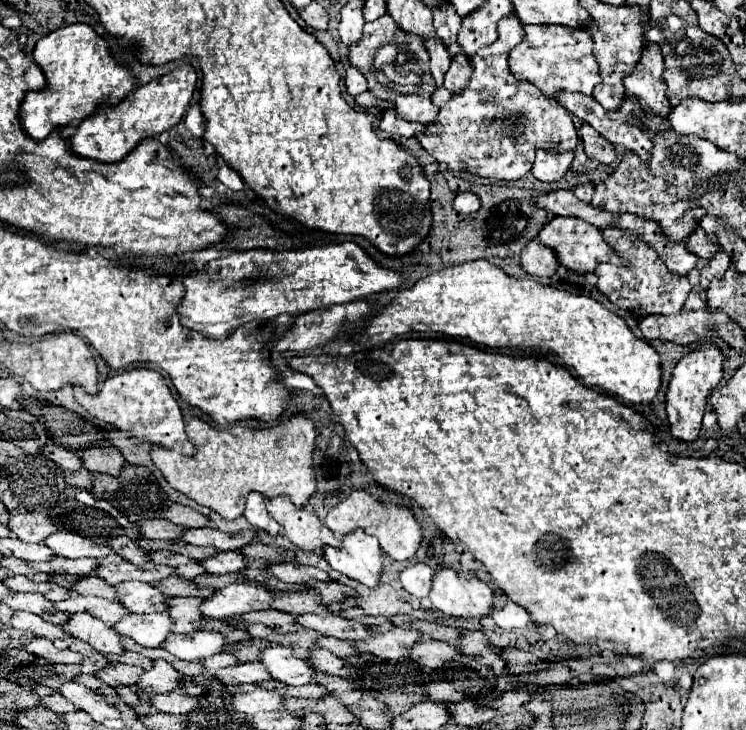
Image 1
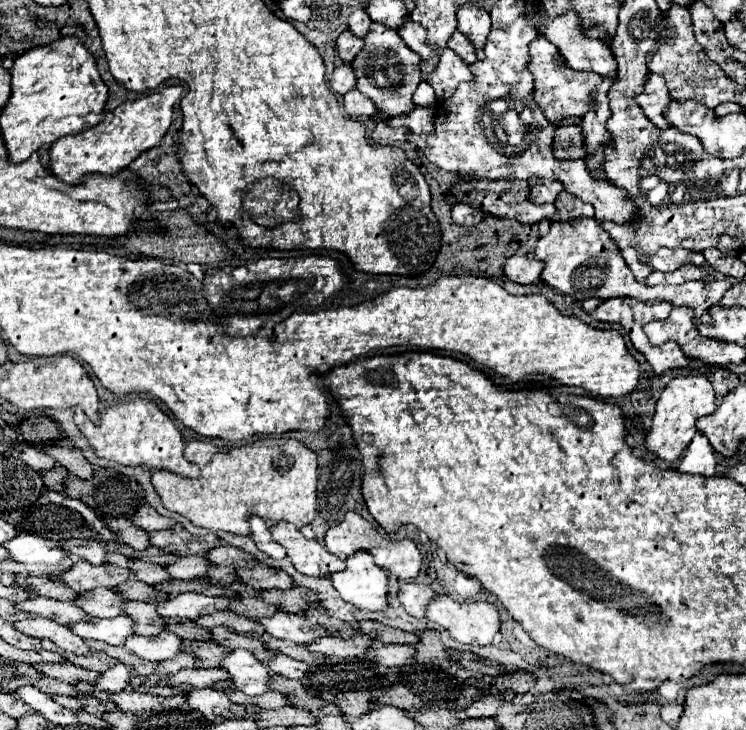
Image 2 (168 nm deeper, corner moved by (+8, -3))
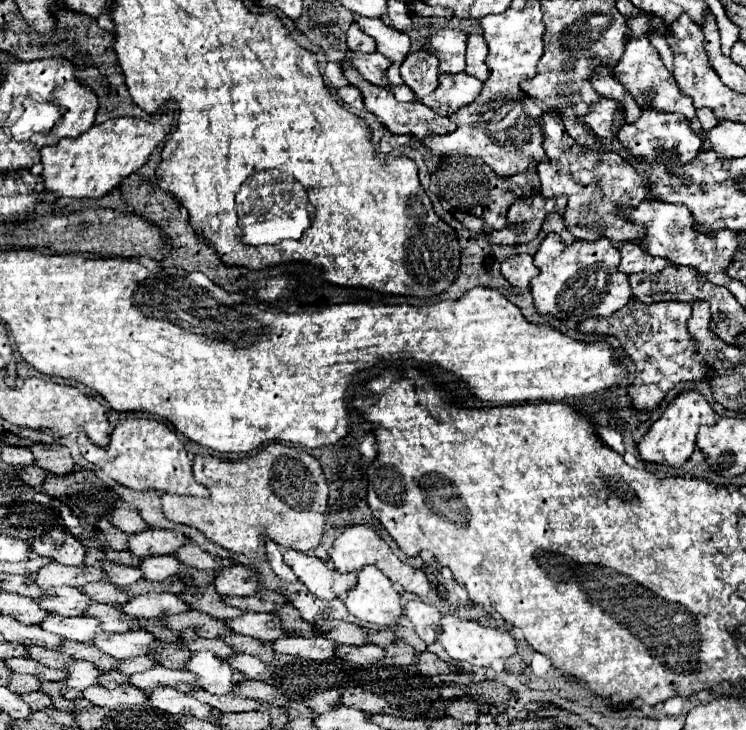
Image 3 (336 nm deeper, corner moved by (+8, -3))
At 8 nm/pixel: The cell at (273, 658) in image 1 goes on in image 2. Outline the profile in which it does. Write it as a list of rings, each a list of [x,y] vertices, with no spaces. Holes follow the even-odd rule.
[[[232,650],[218,664],[218,668],[228,672],[228,680],[234,684],[234,690],[248,696],[256,696],[268,690],[270,670],[266,664],[258,662],[248,650]]]

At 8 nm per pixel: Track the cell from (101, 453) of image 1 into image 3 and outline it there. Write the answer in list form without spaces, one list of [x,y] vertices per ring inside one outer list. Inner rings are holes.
[[[30,444],[30,450],[36,458],[36,466],[52,474],[70,474],[76,470],[72,456],[66,450],[58,450],[58,444]]]

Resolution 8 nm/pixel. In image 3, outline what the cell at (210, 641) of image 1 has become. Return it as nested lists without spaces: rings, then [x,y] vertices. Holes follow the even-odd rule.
[[[132,630],[126,634],[108,634],[108,632],[98,632],[92,644],[96,644],[100,650],[106,654],[118,658],[118,660],[128,660],[136,658],[142,654],[150,654],[150,644],[154,642],[152,632],[148,630]]]

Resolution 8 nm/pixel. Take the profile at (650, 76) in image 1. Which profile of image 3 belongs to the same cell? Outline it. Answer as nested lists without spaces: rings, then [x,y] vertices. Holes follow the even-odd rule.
[[[644,108],[642,116],[640,116],[640,120],[636,120],[636,124],[624,124],[624,128],[620,128],[618,140],[630,150],[632,156],[644,156],[644,158],[652,160],[656,154],[656,146],[666,146],[666,148],[676,148],[680,154],[684,154],[684,160],[680,160],[680,162],[688,162],[702,148],[702,138],[688,126],[690,124],[684,124],[684,120],[680,120],[680,116],[676,116],[676,114],[666,114],[666,112],[656,112],[656,110]]]

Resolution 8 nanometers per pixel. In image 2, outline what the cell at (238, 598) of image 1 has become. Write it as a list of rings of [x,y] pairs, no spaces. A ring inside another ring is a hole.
[[[176,594],[158,604],[158,614],[162,618],[188,618],[196,620],[198,616],[212,614],[216,610],[226,610],[228,600],[220,600],[220,596],[204,596],[204,594]]]

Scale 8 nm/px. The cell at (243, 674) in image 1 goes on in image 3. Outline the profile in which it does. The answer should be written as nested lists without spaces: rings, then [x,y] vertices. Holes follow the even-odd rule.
[[[156,666],[152,670],[134,674],[130,678],[130,684],[134,684],[136,688],[140,688],[144,692],[150,692],[152,688],[158,688],[158,686],[178,686],[180,682],[196,684],[196,676],[192,676],[190,672],[184,672],[184,670],[170,670],[164,666]]]

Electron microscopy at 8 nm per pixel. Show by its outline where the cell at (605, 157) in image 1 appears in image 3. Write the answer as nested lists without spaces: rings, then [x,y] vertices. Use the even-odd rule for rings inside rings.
[[[550,112],[542,115],[540,125],[544,128],[544,148],[548,158],[560,156],[564,150],[568,150],[574,140],[568,136],[560,115],[556,112]]]

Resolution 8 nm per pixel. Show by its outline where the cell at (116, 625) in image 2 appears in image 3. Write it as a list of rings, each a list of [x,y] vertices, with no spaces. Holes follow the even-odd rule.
[[[50,614],[40,624],[44,630],[54,632],[62,636],[64,640],[76,640],[76,642],[92,642],[92,636],[100,630],[100,622],[92,620],[92,616],[76,616],[76,618],[64,618]]]

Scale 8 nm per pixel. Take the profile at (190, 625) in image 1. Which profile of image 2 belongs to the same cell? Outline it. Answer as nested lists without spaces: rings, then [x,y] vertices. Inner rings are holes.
[[[126,602],[122,604],[122,612],[134,620],[134,632],[138,636],[152,636],[164,630],[164,618],[156,616],[156,604]]]

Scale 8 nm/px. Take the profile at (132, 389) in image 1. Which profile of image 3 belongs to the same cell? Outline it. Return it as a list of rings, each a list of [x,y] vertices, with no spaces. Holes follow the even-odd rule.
[[[126,418],[114,428],[108,448],[92,444],[84,432],[78,434],[78,446],[82,456],[102,468],[116,482],[134,490],[160,490],[184,496],[208,496],[206,486],[198,484],[192,476],[192,462],[186,454],[184,442],[164,422],[152,418]]]

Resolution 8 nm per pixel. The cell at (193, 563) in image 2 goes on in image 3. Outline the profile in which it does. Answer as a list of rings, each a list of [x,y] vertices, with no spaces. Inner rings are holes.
[[[170,554],[170,556],[150,556],[140,564],[140,568],[142,568],[144,578],[164,580],[164,578],[176,576],[178,570],[182,568],[182,562],[174,554]]]

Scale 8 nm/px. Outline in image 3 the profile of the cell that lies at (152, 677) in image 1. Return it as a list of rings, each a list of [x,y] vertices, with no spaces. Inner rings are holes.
[[[76,660],[70,668],[66,668],[66,672],[70,674],[66,680],[66,686],[72,690],[80,690],[80,692],[98,684],[100,676],[104,674],[98,666],[94,666],[92,662],[84,662],[84,660]]]

